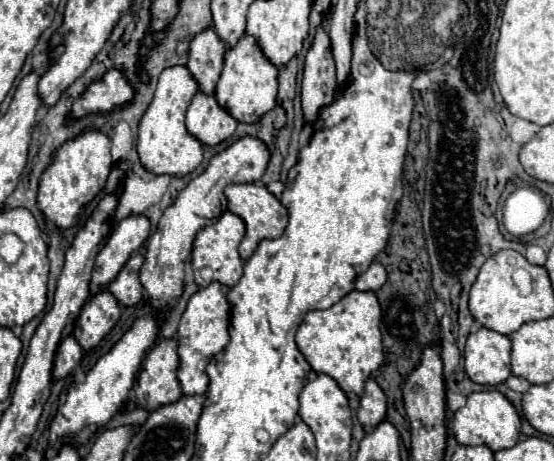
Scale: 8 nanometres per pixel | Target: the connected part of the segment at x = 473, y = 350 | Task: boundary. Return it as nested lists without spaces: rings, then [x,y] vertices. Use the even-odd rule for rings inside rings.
[[[480,327],[476,333],[470,333],[464,349],[466,375],[480,385],[498,385],[510,377],[510,339],[502,333]]]

